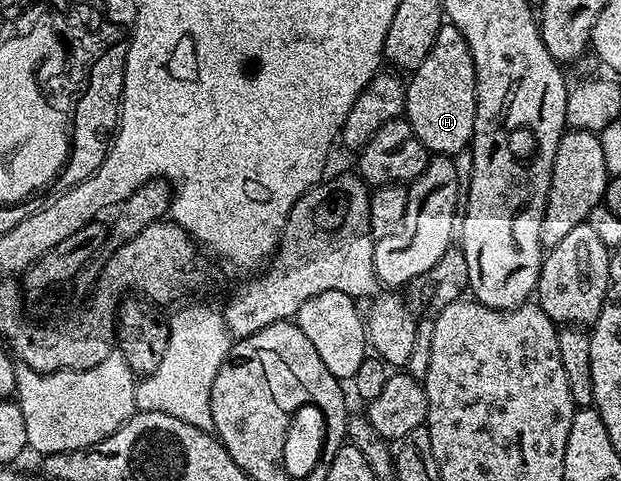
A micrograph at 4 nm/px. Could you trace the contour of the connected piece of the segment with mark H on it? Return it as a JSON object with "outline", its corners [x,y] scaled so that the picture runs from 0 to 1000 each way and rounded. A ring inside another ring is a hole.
{"outline":[[[728,50],[712,52],[700,75],[697,110],[684,119],[663,162],[665,179],[662,170],[662,185],[655,195],[662,214],[662,235],[655,252],[668,283],[675,283],[692,322],[736,324],[747,304],[750,310],[760,297],[768,239],[768,154],[762,146],[762,119],[746,67],[739,67],[739,58]],[[704,137],[717,146],[718,162],[704,154]]]}

